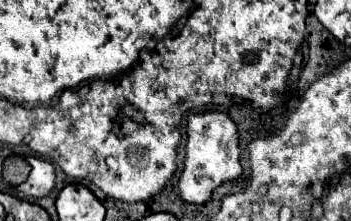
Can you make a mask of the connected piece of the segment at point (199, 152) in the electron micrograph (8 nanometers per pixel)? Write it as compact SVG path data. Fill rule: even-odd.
M203 112L203 114L189 114L187 124L187 156L185 168L179 178L181 198L193 204L205 204L213 190L219 188L223 182L235 180L241 176L241 148L239 148L239 132L235 122L223 112Z

